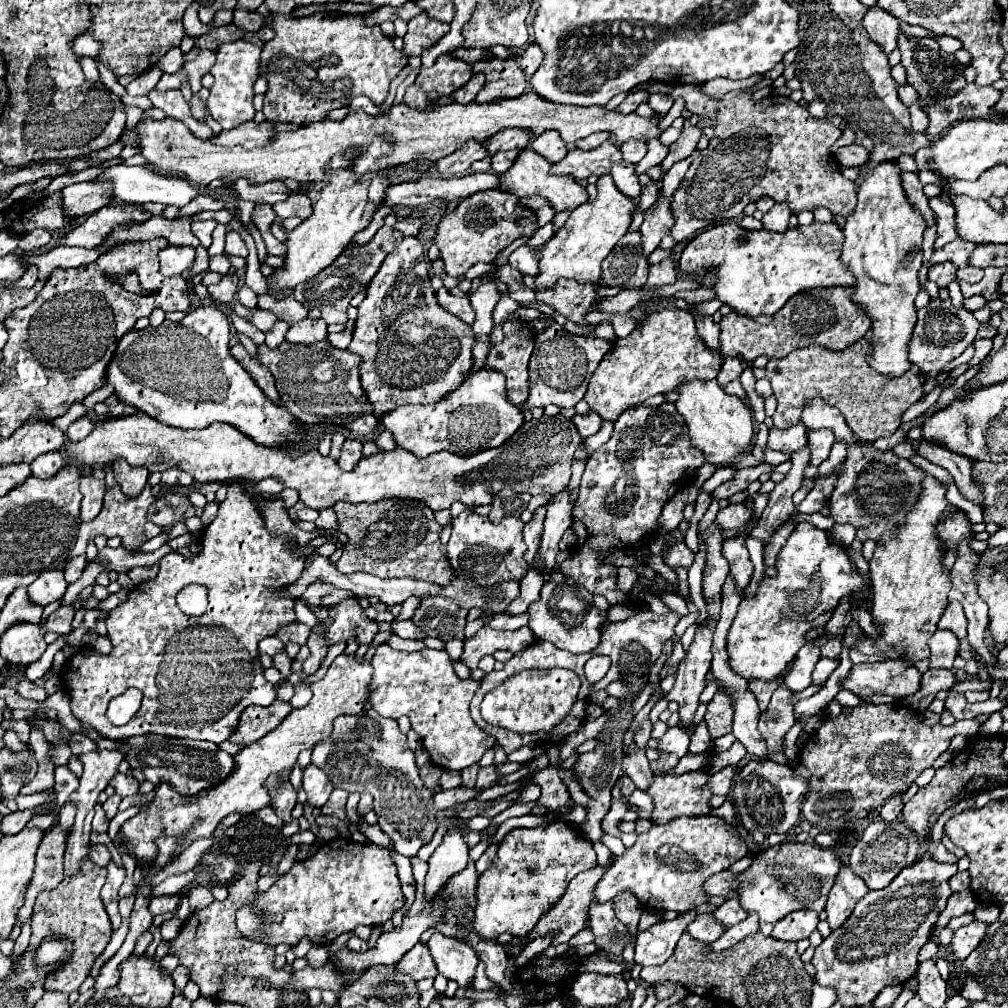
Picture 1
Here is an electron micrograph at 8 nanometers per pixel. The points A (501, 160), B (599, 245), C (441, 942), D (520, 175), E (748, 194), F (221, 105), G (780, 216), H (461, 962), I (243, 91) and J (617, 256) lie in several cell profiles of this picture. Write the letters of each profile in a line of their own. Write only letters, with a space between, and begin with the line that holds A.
A
B
C H
D
E
F I
G
J

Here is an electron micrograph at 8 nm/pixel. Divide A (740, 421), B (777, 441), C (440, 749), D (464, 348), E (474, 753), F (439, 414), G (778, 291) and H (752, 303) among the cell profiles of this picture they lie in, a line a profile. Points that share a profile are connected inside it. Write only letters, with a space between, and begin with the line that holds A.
A
B
C E
D
F
G H

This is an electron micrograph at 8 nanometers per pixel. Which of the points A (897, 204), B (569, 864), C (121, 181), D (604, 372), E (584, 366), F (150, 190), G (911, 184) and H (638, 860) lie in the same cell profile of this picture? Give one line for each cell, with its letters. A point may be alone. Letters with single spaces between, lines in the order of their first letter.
A
B
C F
D
E
G
H

